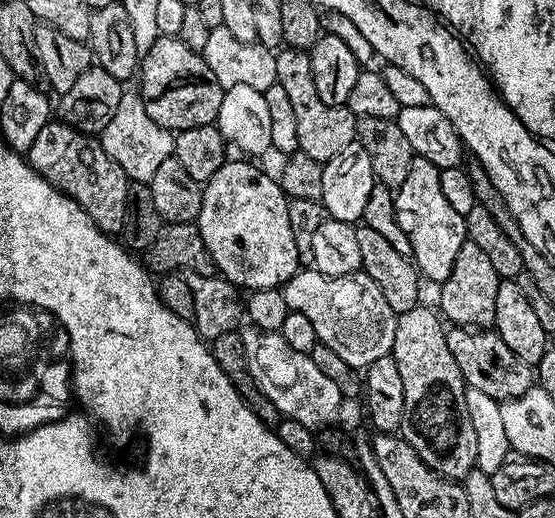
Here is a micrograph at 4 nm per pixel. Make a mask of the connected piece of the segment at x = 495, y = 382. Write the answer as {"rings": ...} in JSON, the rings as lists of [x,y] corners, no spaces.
{"rings":[[[457,325],[451,326],[446,333],[448,349],[452,349],[452,357],[456,357],[456,365],[460,365],[460,373],[467,387],[480,389],[488,393],[488,397],[505,401],[518,399],[528,389],[535,386],[536,375],[531,364],[520,361],[508,345],[493,329],[467,329]]]}

